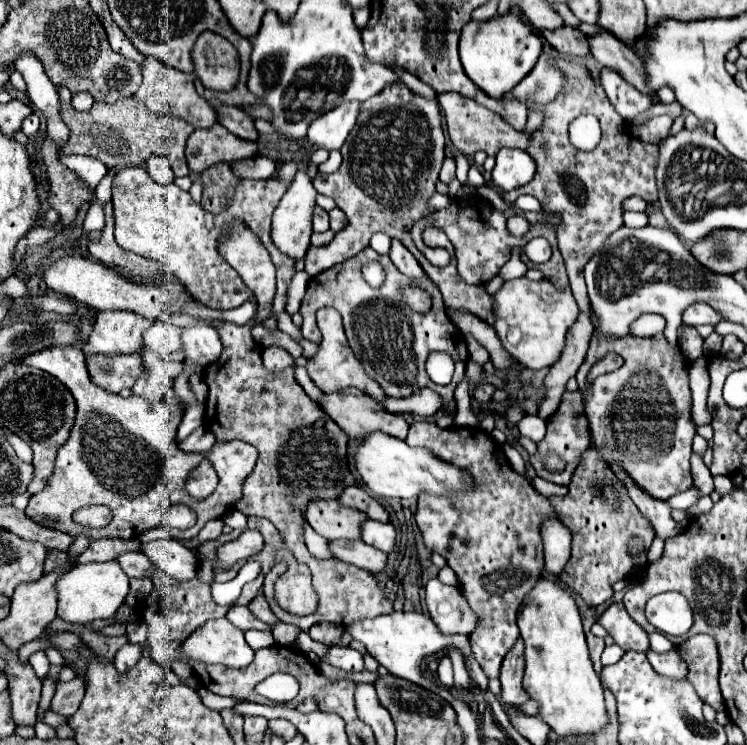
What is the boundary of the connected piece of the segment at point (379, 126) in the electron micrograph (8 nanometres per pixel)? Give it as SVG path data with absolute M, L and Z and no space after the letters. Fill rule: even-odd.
M388 84L380 94L362 104L356 126L342 146L342 158L342 166L336 172L316 174L314 188L324 196L334 198L336 206L346 212L348 228L336 234L328 246L310 246L306 252L304 270L310 276L318 276L318 272L324 272L364 250L372 234L384 232L406 244L406 248L416 254L416 260L424 272L432 276L434 284L440 288L448 308L472 312L492 326L492 296L486 292L486 286L464 284L456 272L454 260L450 260L450 264L444 268L432 266L412 242L412 220L398 214L416 212L416 220L420 220L428 216L428 212L434 212L428 208L428 198L436 192L438 172L446 158L438 102L416 96L406 84Z

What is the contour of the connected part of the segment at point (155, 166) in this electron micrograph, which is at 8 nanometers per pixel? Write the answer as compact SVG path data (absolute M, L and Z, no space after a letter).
M152 156L146 162L146 170L148 174L158 182L158 184L172 184L174 182L174 174L170 168L170 162L166 156Z

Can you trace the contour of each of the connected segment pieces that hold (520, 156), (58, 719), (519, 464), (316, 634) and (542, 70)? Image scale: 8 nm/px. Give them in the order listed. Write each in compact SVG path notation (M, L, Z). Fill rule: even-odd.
M502 148L496 154L496 166L492 170L492 182L504 190L510 192L518 186L528 184L534 178L536 164L524 150L514 148Z
M50 709L44 712L42 721L55 729L62 724L68 723L67 718L59 715L58 713L52 712Z
M504 444L504 452L506 452L506 458L510 460L510 466L512 466L520 476L524 476L524 474L526 474L526 468L524 468L522 456L520 456L510 444Z
M324 622L324 624L316 624L308 630L310 638L322 644L330 644L330 642L338 642L340 634L342 634L342 626L332 624L332 622Z
M538 64L534 72L528 78L524 78L524 82L518 84L510 96L522 102L534 100L546 104L562 90L562 84L564 76L560 72L554 72L548 64Z

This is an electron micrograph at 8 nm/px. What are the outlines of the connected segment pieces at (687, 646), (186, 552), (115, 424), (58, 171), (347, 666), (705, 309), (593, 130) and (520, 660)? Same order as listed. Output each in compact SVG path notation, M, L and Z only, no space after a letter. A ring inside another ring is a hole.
M696 634L678 646L680 656L688 664L688 680L694 684L698 696L714 710L724 710L724 700L718 686L720 656L716 640L708 634Z
M174 538L142 544L140 550L152 564L176 580L188 580L196 576L196 558L192 558L192 550Z
M52 346L40 352L32 352L18 360L20 364L40 368L56 376L76 398L76 424L68 442L60 448L56 458L56 470L50 484L30 498L26 514L34 522L52 520L52 528L70 536L86 536L90 540L100 538L138 538L142 532L156 528L164 522L166 510L172 506L172 494L178 492L178 500L190 506L198 514L196 526L188 530L174 530L178 540L194 538L208 520L226 514L236 500L242 498L242 484L256 464L256 448L242 440L220 442L206 454L186 454L178 448L176 428L184 410L174 394L164 400L144 400L142 396L122 398L102 390L90 382L84 352L74 346ZM204 458L212 462L220 476L216 492L208 498L192 498L186 492L186 478ZM104 504L112 510L112 522L102 530L84 528L72 522L72 514L82 506Z
M46 138L42 146L42 158L48 168L48 180L50 180L50 206L60 212L60 220L64 226L70 226L76 218L78 208L84 202L94 202L94 194L88 192L86 188L80 188L78 178L70 170L66 170L58 158L56 158L56 148L50 138Z
M330 648L328 650L328 656L326 656L326 662L336 666L336 668L342 668L346 672L360 672L364 670L364 662L362 662L362 654L352 650L352 648Z
M692 304L690 308L684 310L682 320L688 326L698 326L698 324L716 326L716 324L720 324L724 320L724 316L720 316L720 312L712 310L708 304Z
M592 114L581 115L568 128L570 144L578 150L594 150L600 142L600 124Z
M518 638L516 644L506 654L502 662L502 672L500 672L502 700L510 706L516 706L528 700L528 694L524 694L524 688L522 688L522 676L524 676L524 642L522 638Z

